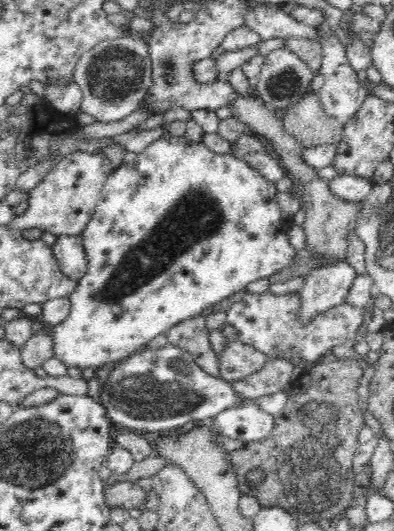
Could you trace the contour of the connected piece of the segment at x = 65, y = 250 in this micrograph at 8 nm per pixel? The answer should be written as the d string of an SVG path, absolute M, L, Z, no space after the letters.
M81 235L58 236L51 246L62 273L79 281L87 270L87 258L81 245Z

